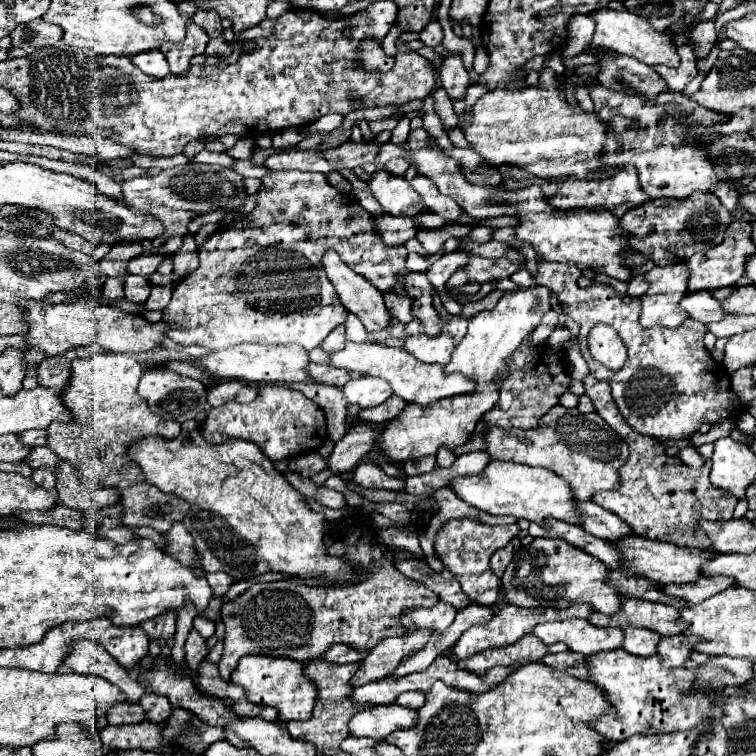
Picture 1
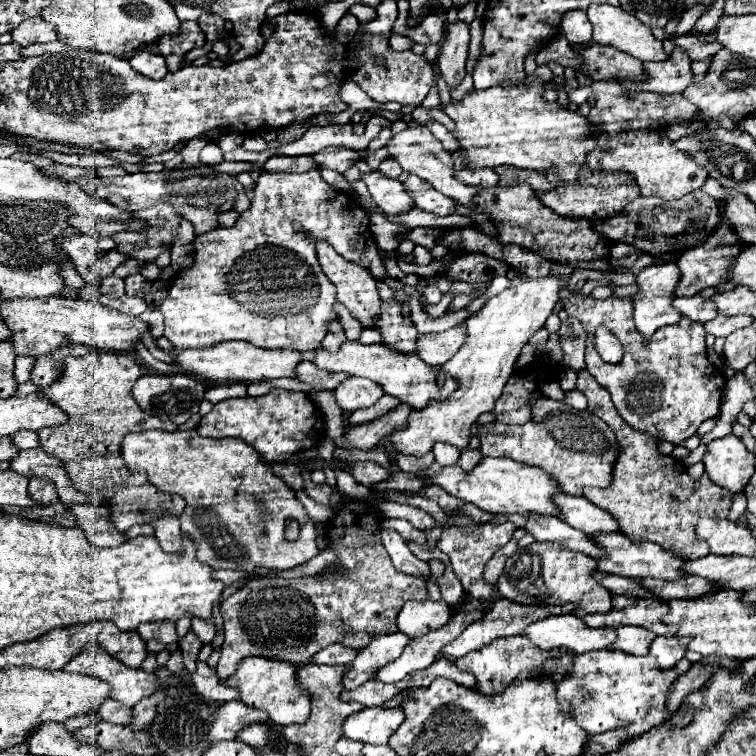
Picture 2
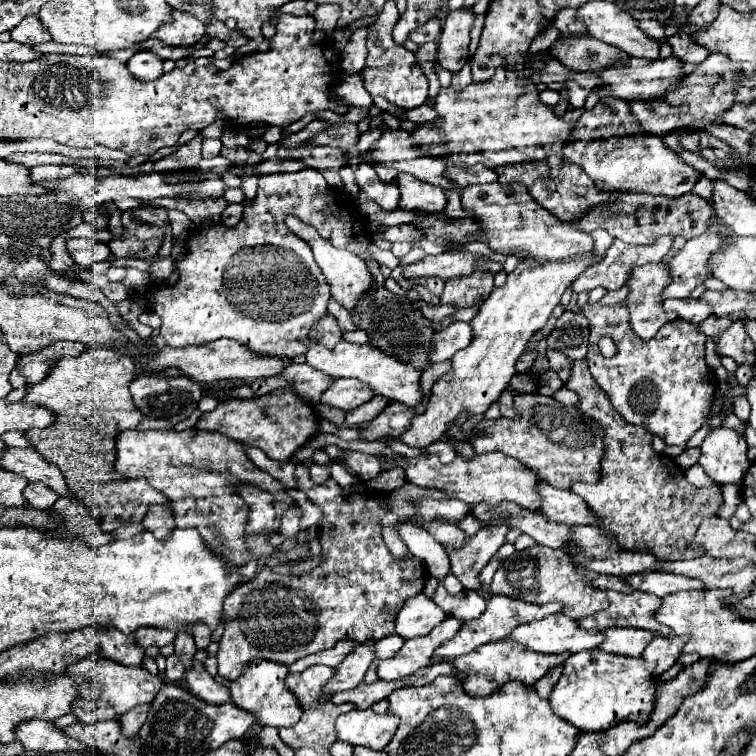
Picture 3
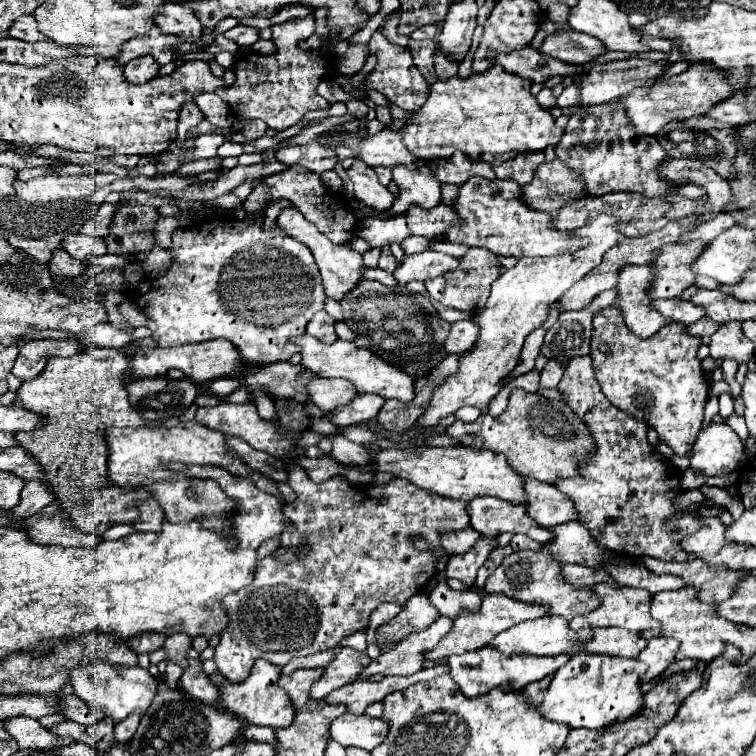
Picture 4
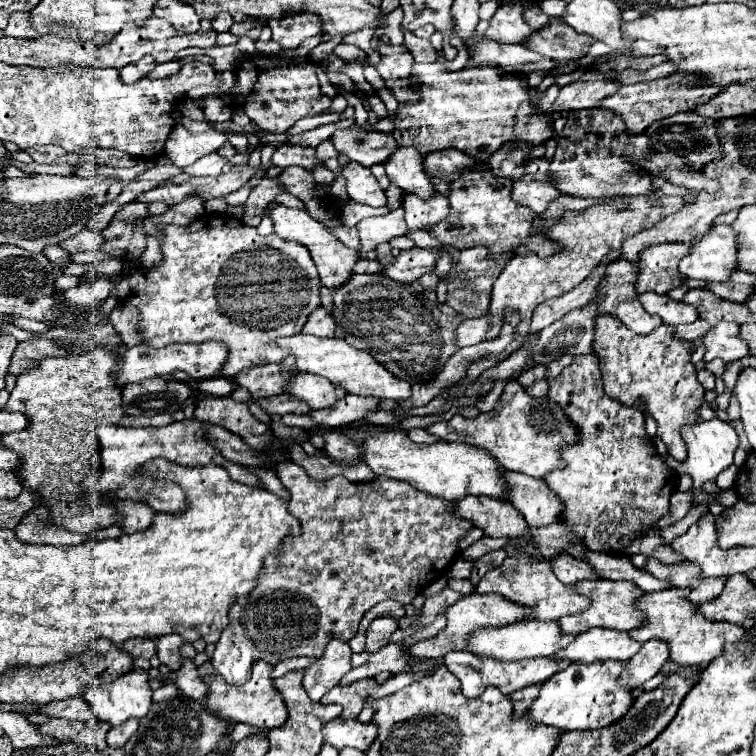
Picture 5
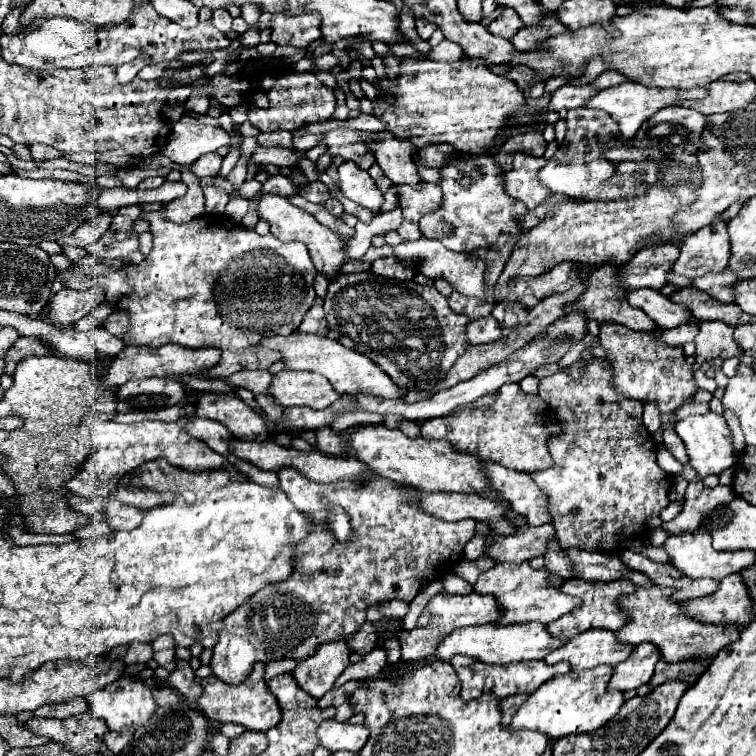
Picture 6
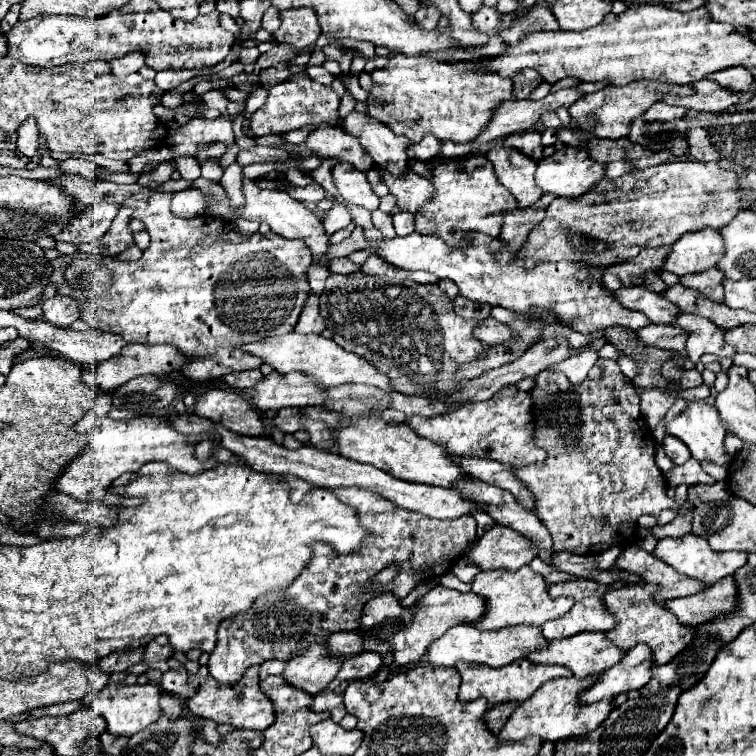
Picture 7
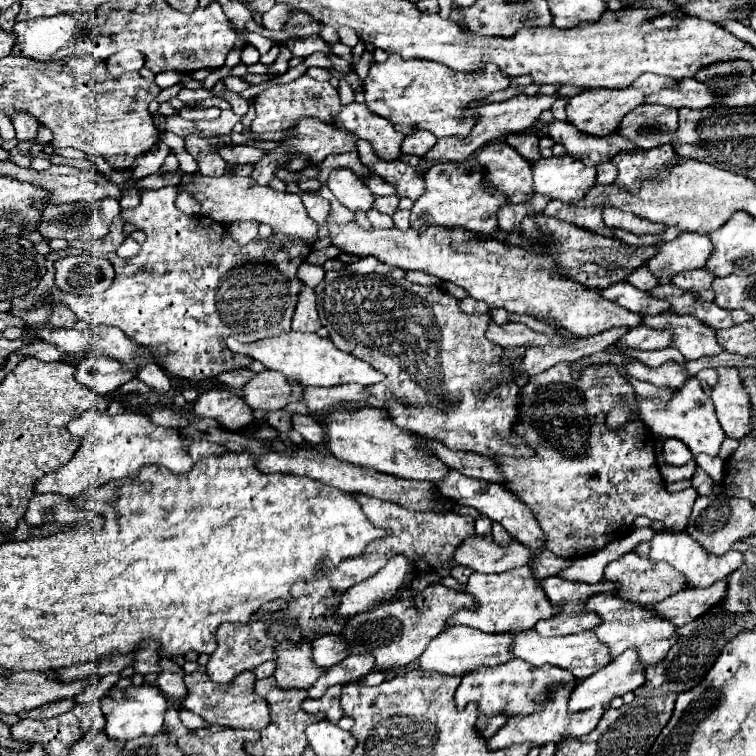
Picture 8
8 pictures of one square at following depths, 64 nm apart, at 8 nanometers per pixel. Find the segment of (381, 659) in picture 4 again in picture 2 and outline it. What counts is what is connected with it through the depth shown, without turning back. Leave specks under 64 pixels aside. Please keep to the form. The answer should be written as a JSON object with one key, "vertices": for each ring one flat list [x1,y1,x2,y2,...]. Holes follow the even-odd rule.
{"vertices":[[456,612,448,624,444,624,438,630,428,632,428,636,422,636,420,640,410,640,410,644,404,648,400,658,392,660,390,664,380,668,380,680,382,682,398,682,410,672,428,668,436,656,440,654,440,648,448,642,452,642,460,632,470,624,480,620,480,612]]}

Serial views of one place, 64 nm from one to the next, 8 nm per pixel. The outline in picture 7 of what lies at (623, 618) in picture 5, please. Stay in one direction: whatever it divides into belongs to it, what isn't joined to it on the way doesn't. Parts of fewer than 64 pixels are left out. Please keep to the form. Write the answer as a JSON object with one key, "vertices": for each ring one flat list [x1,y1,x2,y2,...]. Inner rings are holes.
{"vertices":[[570,580,570,582,560,582,560,584,552,584,548,586,548,592,552,598,560,598,560,596,572,596,574,598,574,606,570,612,566,612,566,616,560,616,556,620,550,620,546,624,540,626,542,634,546,640,552,638,568,638,586,630,602,630,606,632,608,628,612,628,612,616,608,616,608,612,604,612,604,608,600,608,600,592,606,592,608,588,618,588,624,586,624,582,612,582,608,586,604,584,596,584,596,580]]}

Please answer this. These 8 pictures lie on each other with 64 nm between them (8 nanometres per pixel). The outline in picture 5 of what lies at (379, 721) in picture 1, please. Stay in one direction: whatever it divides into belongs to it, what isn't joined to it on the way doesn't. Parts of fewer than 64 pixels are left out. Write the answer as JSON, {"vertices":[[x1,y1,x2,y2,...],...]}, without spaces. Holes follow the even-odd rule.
{"vertices":[[332,720,322,726,324,742,328,742,334,748,356,748,356,750,366,750,368,744,376,738,376,726,372,722,362,724,358,720]]}

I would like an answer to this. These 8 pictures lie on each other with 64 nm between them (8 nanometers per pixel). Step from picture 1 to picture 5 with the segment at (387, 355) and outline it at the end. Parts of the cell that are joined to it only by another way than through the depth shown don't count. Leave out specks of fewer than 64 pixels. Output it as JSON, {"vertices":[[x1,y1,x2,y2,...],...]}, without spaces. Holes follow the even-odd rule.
{"vertices":[[299,333,296,336,291,336,290,341,293,342,293,348,290,349,291,354,296,356,296,368,300,372,324,376,332,384,346,390,348,394,374,396,378,400,406,400,406,398,410,398,410,384,406,380,396,380,368,352,348,346,342,338,320,338,320,336,304,336]]}

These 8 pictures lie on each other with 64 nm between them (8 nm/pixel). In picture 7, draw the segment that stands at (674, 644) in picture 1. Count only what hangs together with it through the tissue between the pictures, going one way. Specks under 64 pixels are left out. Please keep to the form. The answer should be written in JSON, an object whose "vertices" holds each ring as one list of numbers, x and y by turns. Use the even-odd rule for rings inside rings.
{"vertices":[[636,644,630,648,622,660,612,666,608,672,600,672,596,682,580,692,580,704,594,704,602,698,612,698,618,694,626,694,630,690,642,688,650,680,650,652,646,644]]}

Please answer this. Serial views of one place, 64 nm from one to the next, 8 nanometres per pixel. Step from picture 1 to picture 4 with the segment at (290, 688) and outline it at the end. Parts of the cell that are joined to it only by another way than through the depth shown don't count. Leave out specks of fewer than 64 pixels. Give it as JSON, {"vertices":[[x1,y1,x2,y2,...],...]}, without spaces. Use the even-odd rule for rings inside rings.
{"vertices":[[258,660,258,666,252,666,252,672,248,680,240,684,232,684,228,680,218,680,218,692,220,692,220,708,236,714,240,720,248,724,258,724,258,726,270,726,270,728,286,728,286,724,292,722,294,710,292,702,288,700,288,694,278,686,278,676,280,668,266,662]]}

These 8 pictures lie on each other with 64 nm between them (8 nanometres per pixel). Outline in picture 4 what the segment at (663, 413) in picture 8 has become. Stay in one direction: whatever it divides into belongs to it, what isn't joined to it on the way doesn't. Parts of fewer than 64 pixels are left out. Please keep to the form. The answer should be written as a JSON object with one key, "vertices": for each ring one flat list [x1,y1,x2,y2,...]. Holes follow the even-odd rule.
{"vertices":[[712,422,700,430,694,446,690,468,702,472,706,478,720,476,738,468,742,456,742,442,738,434,720,422]]}

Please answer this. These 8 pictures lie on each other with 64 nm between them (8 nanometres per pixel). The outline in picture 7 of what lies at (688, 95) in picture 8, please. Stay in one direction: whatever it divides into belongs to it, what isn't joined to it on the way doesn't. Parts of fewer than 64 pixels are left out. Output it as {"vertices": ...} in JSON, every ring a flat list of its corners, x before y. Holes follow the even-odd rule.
{"vertices":[[696,80,690,84,696,92,690,96,676,96,676,94,664,94,660,102,670,106,684,106,698,112,722,112,736,104,736,96,730,96,722,86,718,86,712,80]]}

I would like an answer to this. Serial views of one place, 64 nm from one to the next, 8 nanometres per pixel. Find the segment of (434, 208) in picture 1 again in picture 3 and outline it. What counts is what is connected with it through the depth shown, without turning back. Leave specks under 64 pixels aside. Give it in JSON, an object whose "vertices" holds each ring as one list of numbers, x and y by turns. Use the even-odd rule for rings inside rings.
{"vertices":[[398,174,396,184,400,188,400,210,420,212,442,212,446,206,444,190,430,182,418,180,412,174]]}

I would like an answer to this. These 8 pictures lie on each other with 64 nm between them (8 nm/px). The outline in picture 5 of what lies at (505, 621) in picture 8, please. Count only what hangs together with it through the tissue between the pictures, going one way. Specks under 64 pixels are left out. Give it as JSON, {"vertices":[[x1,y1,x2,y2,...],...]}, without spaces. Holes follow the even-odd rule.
{"vertices":[[520,556,520,560,504,560,502,566,494,568,492,572,488,572,480,584,476,586,478,594,490,594,490,592,500,592,506,600,526,606,532,610,532,614,528,616,528,620,544,620,544,622,556,622,562,616,568,614,576,614,582,612,584,608,588,608,588,598,580,596,578,592,572,592,572,586,562,584,552,568,548,560,536,560,532,556]]}

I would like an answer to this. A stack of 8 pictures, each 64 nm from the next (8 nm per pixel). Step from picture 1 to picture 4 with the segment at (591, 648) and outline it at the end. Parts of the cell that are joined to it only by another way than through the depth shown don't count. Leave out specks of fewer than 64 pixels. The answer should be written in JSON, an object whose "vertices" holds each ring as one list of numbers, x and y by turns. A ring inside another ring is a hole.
{"vertices":[[544,616,544,618,536,618,532,622,520,622,504,632,500,632,498,636,494,636,492,640,492,648,496,648,500,654,504,656,514,656,514,654,534,654,534,656,556,656,556,654,564,654,568,652,568,648,572,648,572,644,576,644,576,640,588,640,588,636,592,636,592,630,584,630,580,632,572,632,568,628,568,620,566,618,556,618,556,616]]}

